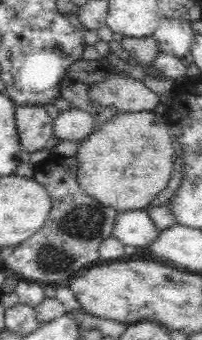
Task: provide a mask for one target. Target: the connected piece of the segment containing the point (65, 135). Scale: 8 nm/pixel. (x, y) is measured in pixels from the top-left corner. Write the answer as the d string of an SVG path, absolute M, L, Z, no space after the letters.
M82 109L60 111L53 119L53 135L64 141L80 142L94 131L95 118Z

